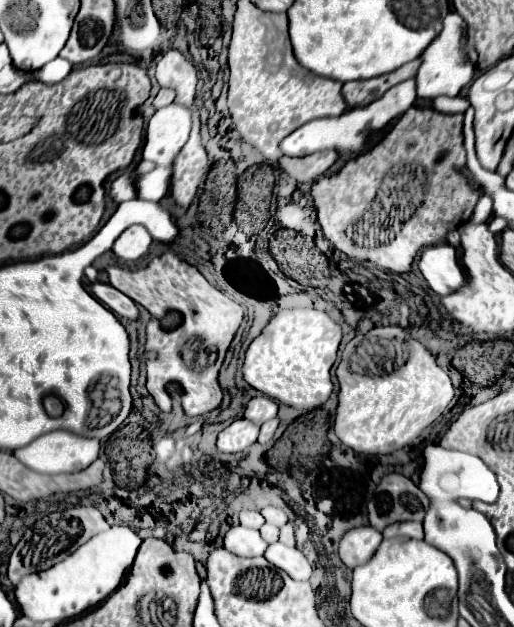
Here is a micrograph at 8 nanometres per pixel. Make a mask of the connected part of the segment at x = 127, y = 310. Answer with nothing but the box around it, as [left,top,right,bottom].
[89,283,139,319]

